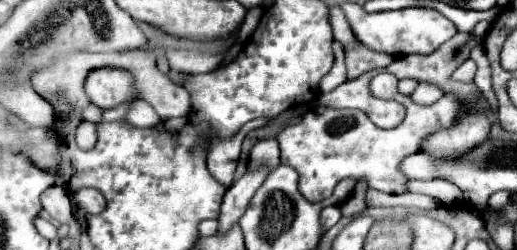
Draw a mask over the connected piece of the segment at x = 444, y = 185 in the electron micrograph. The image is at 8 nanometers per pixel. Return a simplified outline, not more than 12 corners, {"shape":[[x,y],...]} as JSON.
{"shape":[[442,179],[410,180],[410,192],[430,195],[446,206],[463,200],[456,185]]}

